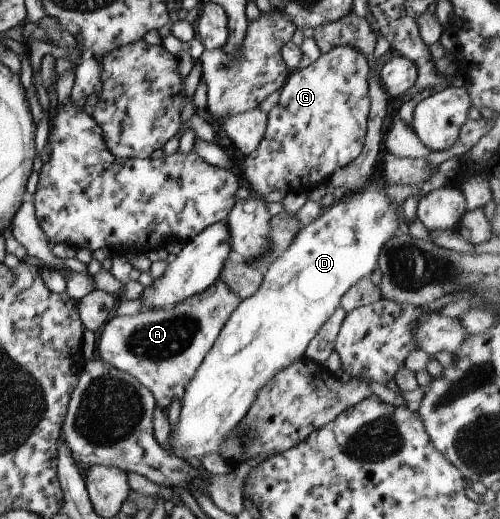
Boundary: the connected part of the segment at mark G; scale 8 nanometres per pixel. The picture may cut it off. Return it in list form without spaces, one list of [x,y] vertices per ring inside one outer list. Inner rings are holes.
[[[348,44],[336,46],[307,67],[290,72],[278,92],[277,105],[266,113],[266,129],[259,146],[241,159],[238,170],[241,182],[262,197],[272,190],[306,191],[311,185],[326,183],[337,169],[356,159],[363,148],[370,109],[369,75],[368,57]]]

